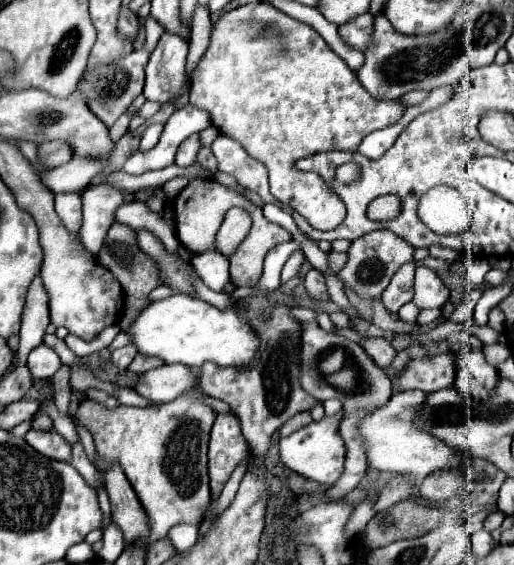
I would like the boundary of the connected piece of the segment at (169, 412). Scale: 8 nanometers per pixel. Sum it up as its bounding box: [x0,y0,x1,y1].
[76,370,216,544]

